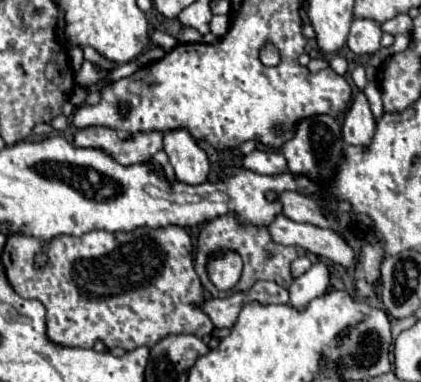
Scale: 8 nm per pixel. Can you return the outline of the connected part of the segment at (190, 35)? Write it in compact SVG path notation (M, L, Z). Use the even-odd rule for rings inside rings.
M180 28L176 40L178 42L202 42L202 34L194 28Z

